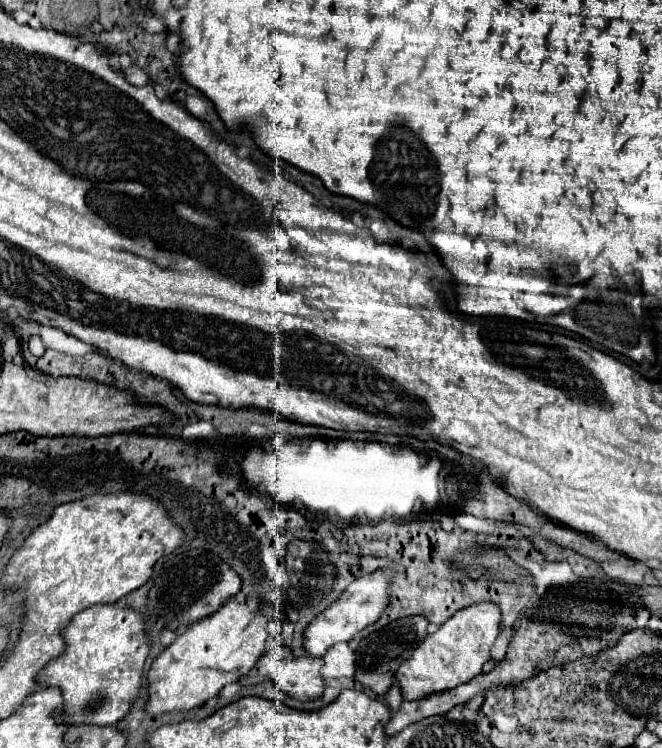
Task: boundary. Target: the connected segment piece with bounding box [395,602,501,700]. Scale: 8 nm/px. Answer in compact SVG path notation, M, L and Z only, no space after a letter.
M487 602L455 612L443 626L439 626L437 632L427 636L421 646L417 646L407 662L397 668L395 682L401 688L403 700L417 700L435 692L453 690L455 686L465 684L481 674L483 664L491 658L491 646L499 636L499 620L499 608Z

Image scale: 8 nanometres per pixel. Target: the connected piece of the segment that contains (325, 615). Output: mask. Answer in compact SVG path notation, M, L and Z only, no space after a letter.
M379 570L369 576L361 576L355 582L351 582L345 592L339 596L335 604L325 608L319 616L315 616L307 628L303 630L303 650L313 656L313 658L323 658L323 654L339 644L339 642L349 642L357 632L367 628L369 624L377 622L377 618L383 614L387 608L387 590L389 590L389 580L391 580L391 570Z

